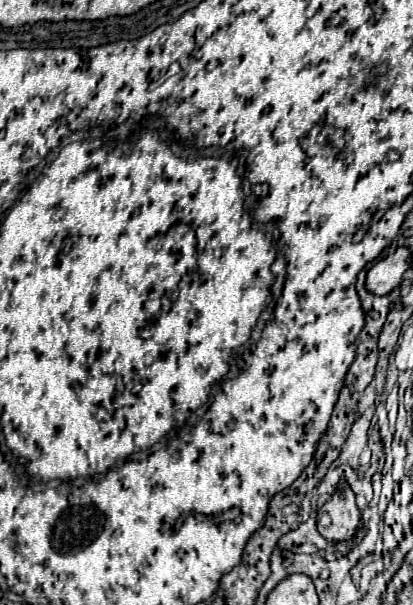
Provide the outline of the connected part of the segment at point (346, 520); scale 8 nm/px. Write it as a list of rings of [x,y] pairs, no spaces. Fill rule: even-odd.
[[[340,480],[336,492],[332,492],[328,502],[318,508],[316,526],[318,526],[318,532],[332,542],[348,540],[358,530],[360,512],[354,502],[354,492],[346,484],[346,480]]]

